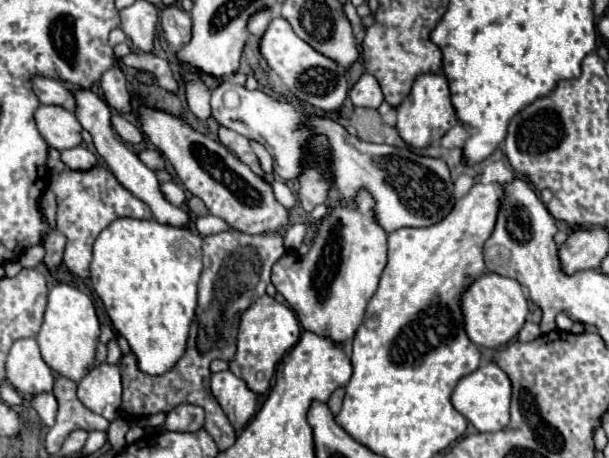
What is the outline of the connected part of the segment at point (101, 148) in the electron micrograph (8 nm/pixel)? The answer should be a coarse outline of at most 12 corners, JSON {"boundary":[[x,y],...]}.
{"boundary":[[71,89],[75,117],[117,181],[161,223],[189,215],[159,191],[155,171],[115,139],[109,105],[91,89]]}

